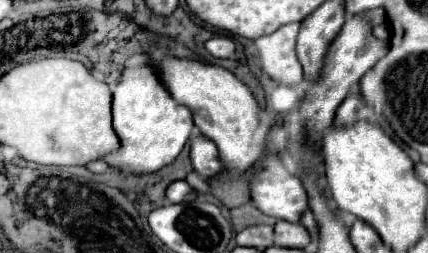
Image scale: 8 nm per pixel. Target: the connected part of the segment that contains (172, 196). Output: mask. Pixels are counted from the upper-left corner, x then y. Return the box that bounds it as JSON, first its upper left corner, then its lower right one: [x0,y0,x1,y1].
[167,180,197,204]

